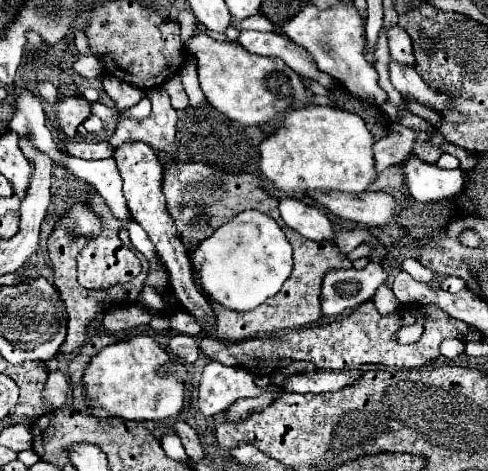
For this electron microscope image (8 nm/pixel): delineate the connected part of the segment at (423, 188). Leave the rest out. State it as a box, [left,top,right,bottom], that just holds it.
[402,153,464,201]

